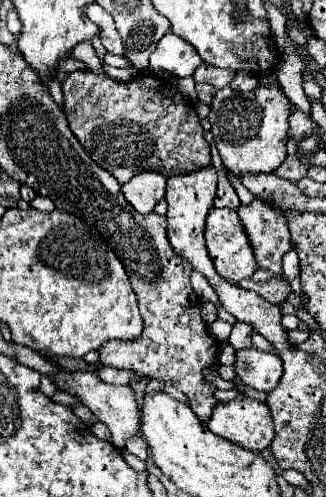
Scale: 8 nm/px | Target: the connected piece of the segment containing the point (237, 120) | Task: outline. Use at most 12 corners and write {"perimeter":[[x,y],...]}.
{"perimeter":[[276,84],[220,88],[208,122],[224,168],[286,158],[292,102]]}

